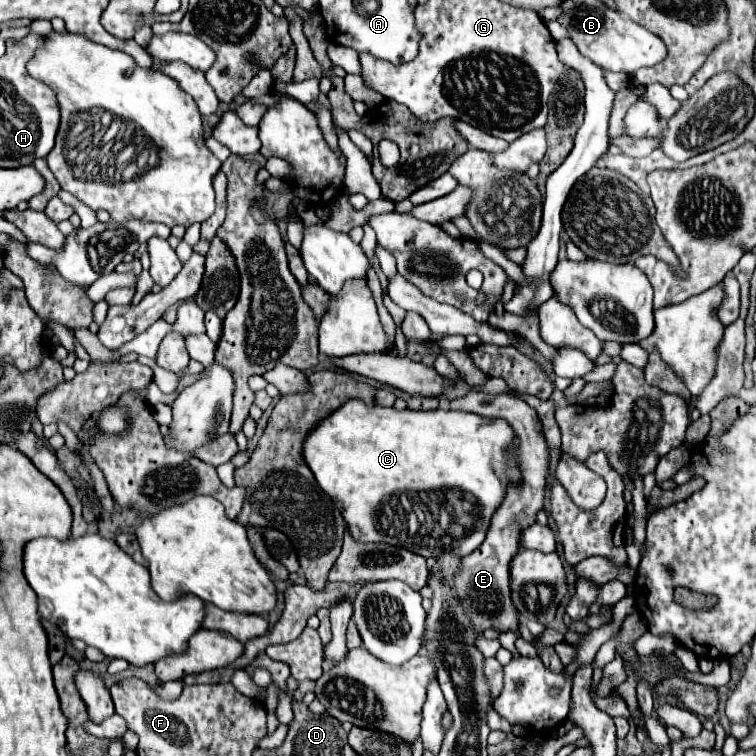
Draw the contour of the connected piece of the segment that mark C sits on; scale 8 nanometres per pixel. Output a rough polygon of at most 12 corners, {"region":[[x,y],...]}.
{"region":[[353,399],[303,457],[357,541],[465,557],[503,419]]}

